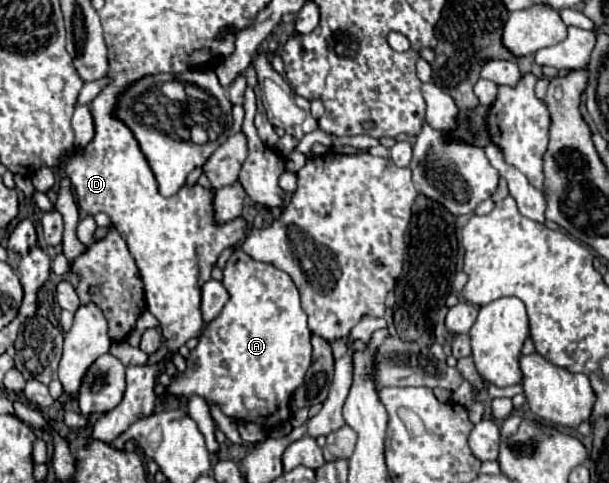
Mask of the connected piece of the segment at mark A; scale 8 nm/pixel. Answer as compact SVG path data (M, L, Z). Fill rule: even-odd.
M241 249L233 251L223 275L223 287L229 291L229 301L225 303L221 315L213 319L199 335L199 345L187 357L189 367L183 373L175 373L165 391L177 399L191 399L193 395L199 395L209 405L215 403L235 421L251 421L259 427L267 425L267 429L271 429L289 421L289 399L303 383L311 365L311 331L307 327L307 315L301 309L299 291L291 277L269 263L251 259Z

